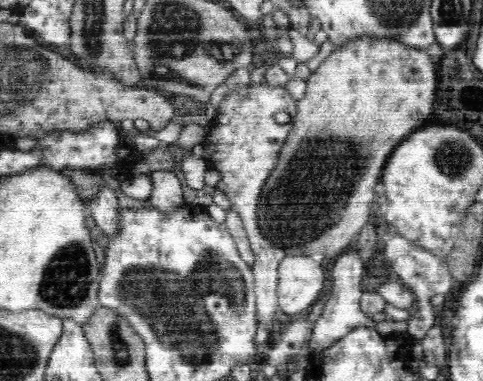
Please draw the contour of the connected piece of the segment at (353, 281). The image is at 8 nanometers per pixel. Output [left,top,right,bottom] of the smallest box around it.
[309,244,409,351]

